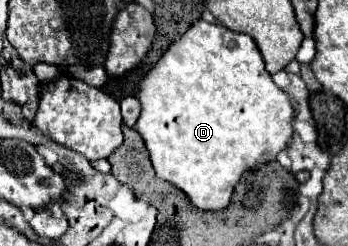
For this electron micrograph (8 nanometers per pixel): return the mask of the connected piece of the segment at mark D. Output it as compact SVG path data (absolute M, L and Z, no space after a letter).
M198 19L140 83L138 99L142 113L136 131L144 137L154 171L160 179L182 189L190 201L206 211L220 211L230 205L232 191L246 171L256 171L276 159L294 135L294 105L286 91L278 89L264 69L264 59L252 37L230 31L224 25Z

